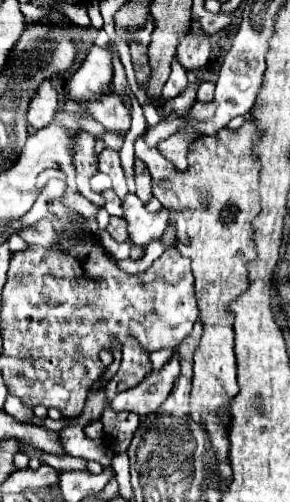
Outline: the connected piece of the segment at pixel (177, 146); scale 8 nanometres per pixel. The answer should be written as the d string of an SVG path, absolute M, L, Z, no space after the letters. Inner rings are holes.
M182 125L172 137L158 143L160 155L164 155L170 163L174 163L176 169L186 171L188 169L188 153L190 145L202 137L202 131L192 125ZM194 129L194 131L192 131Z

